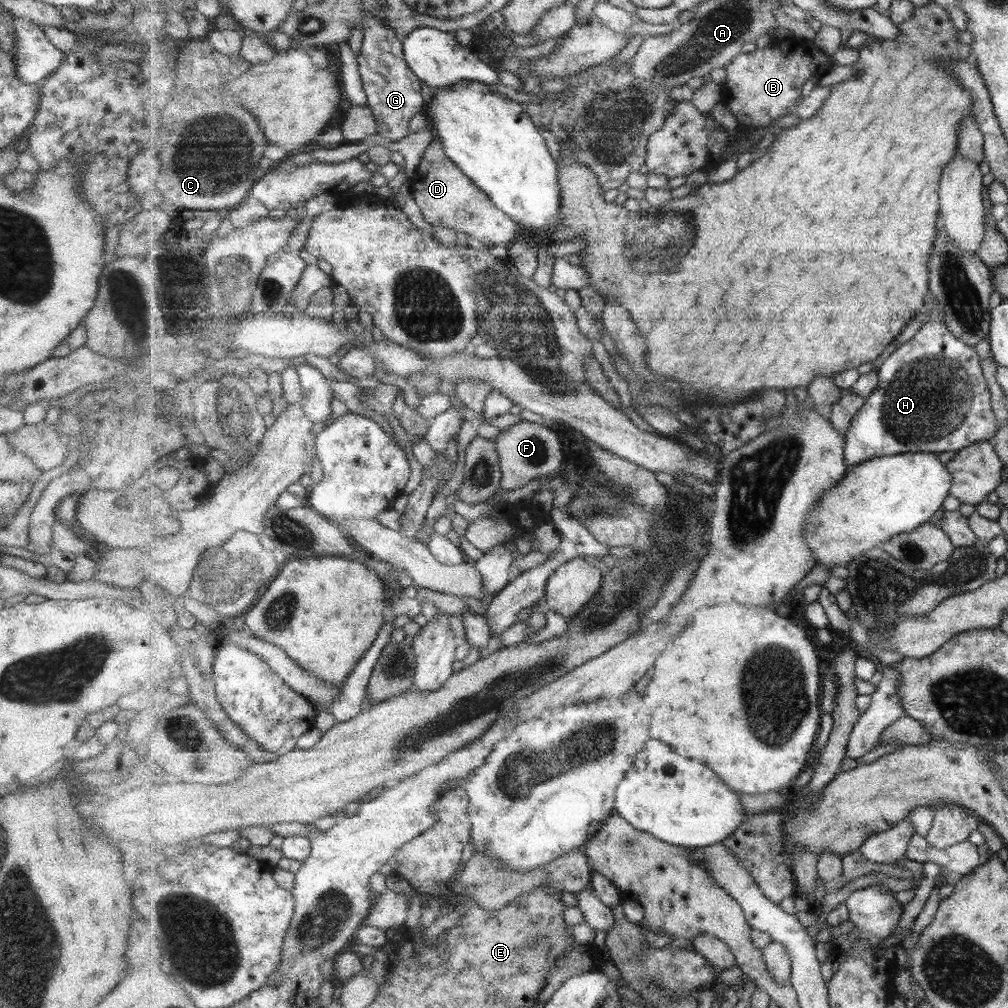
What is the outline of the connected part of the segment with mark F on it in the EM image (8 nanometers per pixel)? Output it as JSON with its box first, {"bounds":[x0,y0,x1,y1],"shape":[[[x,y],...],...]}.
{"bounds":[495,421,565,496],"shape":[[[521,421],[504,430],[496,438],[495,442],[498,448],[500,465],[502,468],[502,483],[497,496],[499,496],[501,491],[510,491],[517,490],[517,488],[523,488],[525,484],[529,484],[529,482],[531,482],[534,478],[541,480],[543,478],[550,477],[551,475],[560,475],[561,464],[563,464],[563,460],[565,460],[563,450],[561,450],[561,440],[559,440],[559,434],[557,434],[557,432],[553,432],[551,428],[547,428],[547,425]]]}

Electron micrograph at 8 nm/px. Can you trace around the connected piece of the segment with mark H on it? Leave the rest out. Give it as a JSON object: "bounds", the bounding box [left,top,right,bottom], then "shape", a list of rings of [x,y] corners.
{"bounds":[844,319,995,469],"shape":[[[929,319],[880,366],[879,386],[853,417],[844,438],[846,465],[850,469],[872,458],[894,454],[958,451],[979,440],[990,440],[993,430],[995,418],[989,406],[989,390],[985,385],[980,359],[975,349],[954,336],[944,323]]]}

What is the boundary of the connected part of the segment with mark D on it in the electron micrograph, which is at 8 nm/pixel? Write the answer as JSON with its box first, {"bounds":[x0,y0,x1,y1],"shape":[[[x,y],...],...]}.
{"bounds":[410,136,521,247],"shape":[[[436,136],[427,147],[417,168],[417,174],[411,178],[410,188],[426,222],[432,226],[443,226],[456,232],[464,232],[487,247],[505,247],[515,240],[517,230],[521,226],[503,212],[492,198],[489,198],[489,195],[448,157],[440,136]]]}

